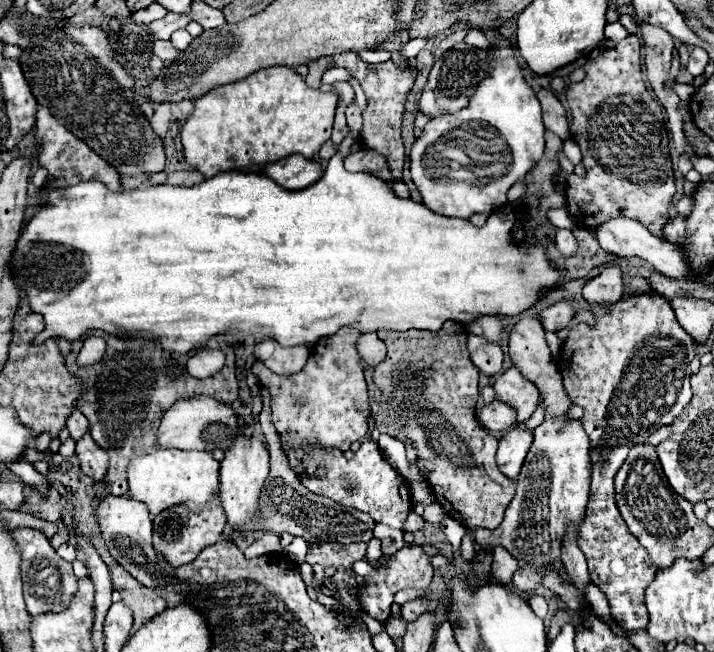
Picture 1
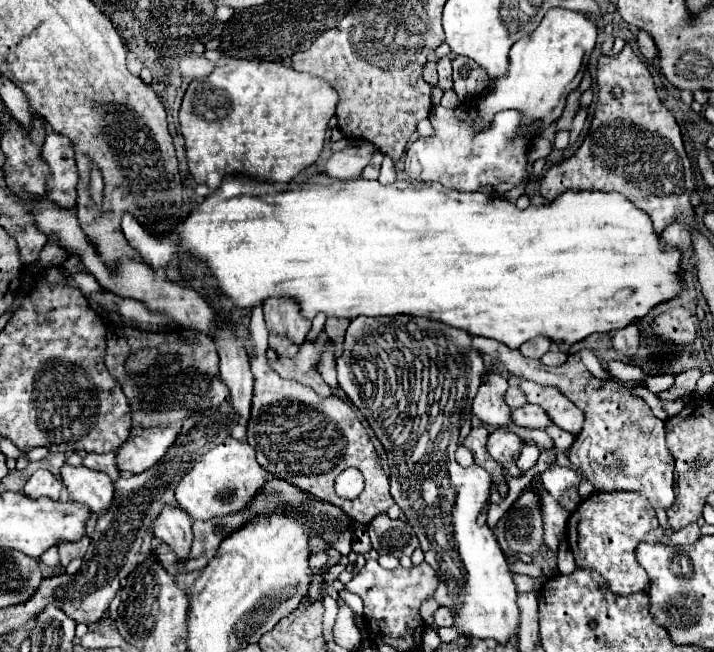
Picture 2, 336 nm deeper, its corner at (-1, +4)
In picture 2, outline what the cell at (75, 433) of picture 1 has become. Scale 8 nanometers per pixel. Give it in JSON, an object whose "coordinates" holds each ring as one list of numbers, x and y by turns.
{"coordinates":[[110,452,110,454,88,454,82,464,92,468,92,470,100,470,100,472,108,474,116,482,120,478,120,470,114,464,114,456,116,456,114,452]]}

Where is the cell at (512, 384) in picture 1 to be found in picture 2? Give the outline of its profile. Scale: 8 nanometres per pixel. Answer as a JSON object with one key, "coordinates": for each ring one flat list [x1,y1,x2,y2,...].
{"coordinates":[[526,380,520,382,520,388,530,404,538,404,548,412,550,420,556,426,560,426,564,432,570,432,574,436,580,434,584,424,584,412,572,400,568,400,558,388,542,386]]}

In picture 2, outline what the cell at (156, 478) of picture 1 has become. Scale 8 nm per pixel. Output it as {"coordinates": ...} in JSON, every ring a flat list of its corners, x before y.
{"coordinates":[[228,436,182,478,176,486,176,500,192,520,210,520,244,510,268,480,270,474,256,462,254,448,248,442]]}

